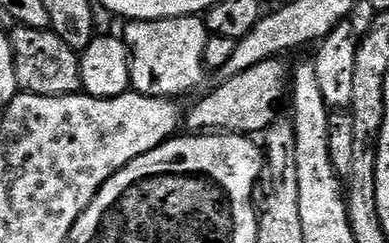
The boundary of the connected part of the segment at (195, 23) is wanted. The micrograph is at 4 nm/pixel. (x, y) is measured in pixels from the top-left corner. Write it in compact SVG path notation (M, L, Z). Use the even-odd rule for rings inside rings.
M203 16L171 17L157 21L129 21L123 26L122 40L128 47L128 55L132 63L131 88L142 95L151 97L170 97L180 99L183 93L192 93L204 81L204 52L209 39L209 32L204 26Z

